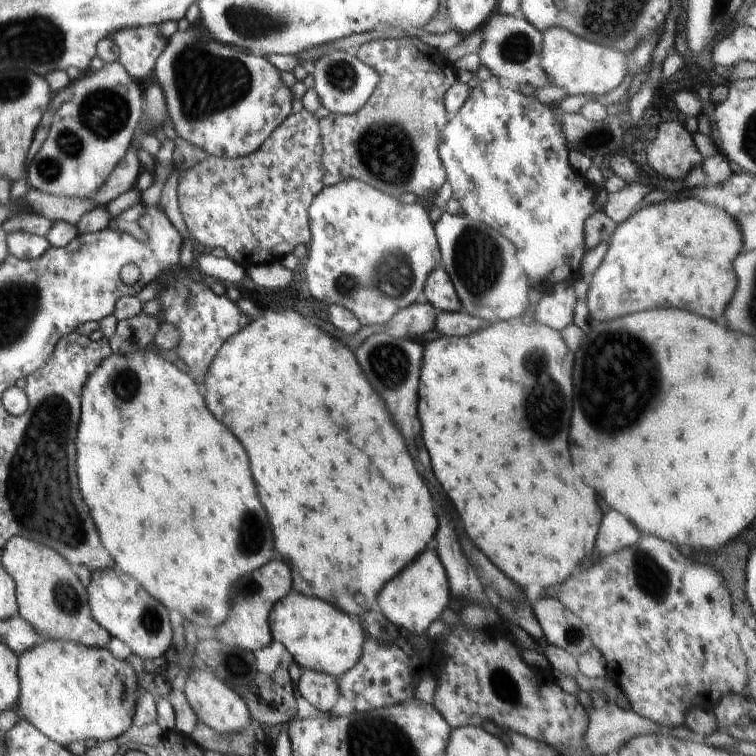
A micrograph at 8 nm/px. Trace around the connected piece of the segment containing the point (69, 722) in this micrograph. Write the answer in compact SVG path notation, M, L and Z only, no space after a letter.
M45 640L18 655L17 673L20 694L16 710L46 738L63 747L77 740L96 740L103 743L117 739L133 724L138 696L146 692L127 660L116 658L108 648L84 646L72 641Z

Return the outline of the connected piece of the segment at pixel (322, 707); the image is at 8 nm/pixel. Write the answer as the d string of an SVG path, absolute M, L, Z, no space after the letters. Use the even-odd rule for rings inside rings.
M303 669L296 686L296 693L308 700L321 714L332 713L342 700L335 677L308 669Z

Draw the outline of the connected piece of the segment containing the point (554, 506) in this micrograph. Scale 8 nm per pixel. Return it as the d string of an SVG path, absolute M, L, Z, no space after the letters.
M521 318L508 321L489 323L486 328L468 334L468 336L453 337L442 335L423 346L422 376L418 386L418 416L424 428L424 442L432 460L432 470L442 484L446 496L458 510L464 520L466 532L472 538L474 546L488 557L488 560L514 584L518 584L529 595L534 596L537 590L543 591L548 586L562 584L572 574L575 567L584 558L593 554L594 544L598 534L598 526L602 520L602 512L596 504L596 492L590 484L584 482L580 468L570 458L570 418L572 418L572 360L574 353L568 348L562 332L550 328L538 321L526 323Z

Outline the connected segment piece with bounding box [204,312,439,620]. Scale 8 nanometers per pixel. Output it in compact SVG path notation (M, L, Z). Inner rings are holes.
M266 312L254 322L249 322L242 332L234 333L220 348L218 354L214 356L206 376L204 376L204 392L206 392L206 406L218 418L224 426L230 428L230 432L242 442L242 446L248 452L250 458L250 470L254 476L254 482L258 486L258 496L264 502L262 506L268 512L272 532L274 532L274 550L278 552L280 560L284 560L286 566L292 570L292 586L294 590L306 594L306 596L316 596L320 600L332 602L340 611L348 612L348 615L361 620L366 612L376 608L378 611L377 596L382 586L399 572L402 572L411 562L414 562L428 546L438 530L439 520L432 508L432 496L430 490L426 488L424 480L414 468L414 460L408 454L406 442L390 418L382 398L372 390L368 384L362 368L358 366L354 354L336 338L324 334L310 322L306 322L300 314L296 312ZM334 572L348 572L354 576L352 584L348 586L360 586L360 588L334 588L332 580L336 578Z

